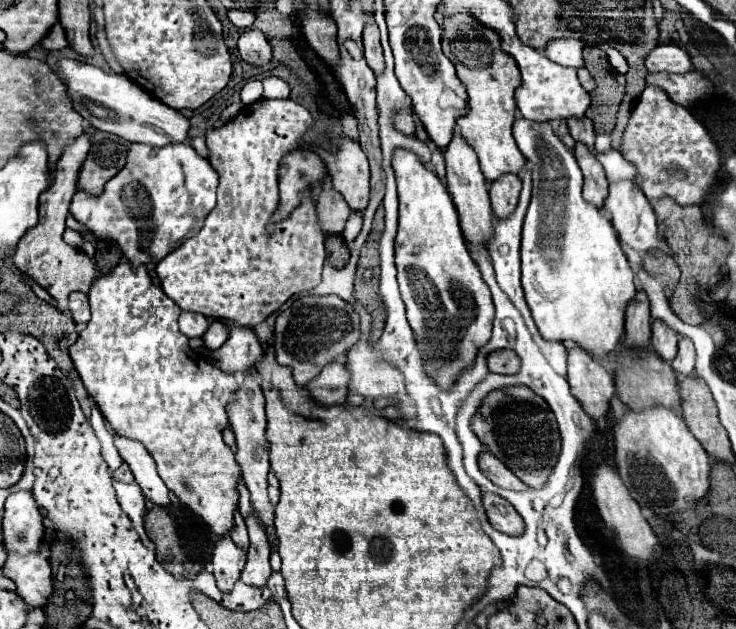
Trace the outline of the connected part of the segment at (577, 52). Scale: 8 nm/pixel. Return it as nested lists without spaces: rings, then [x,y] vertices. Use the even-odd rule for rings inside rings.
[[[562,37],[562,39],[550,39],[548,45],[544,47],[544,55],[550,57],[554,63],[564,65],[564,67],[582,67],[582,49],[586,47],[584,39],[570,39],[570,37]]]

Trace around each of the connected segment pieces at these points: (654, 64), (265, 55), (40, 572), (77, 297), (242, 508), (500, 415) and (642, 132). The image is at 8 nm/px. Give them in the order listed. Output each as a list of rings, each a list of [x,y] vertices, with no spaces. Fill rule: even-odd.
[[[658,45],[646,57],[648,73],[678,73],[684,75],[692,71],[690,55],[676,45]]]
[[[248,29],[238,39],[238,55],[246,63],[254,67],[262,67],[272,59],[272,47],[262,31]]]
[[[10,553],[2,573],[16,583],[18,595],[30,607],[44,607],[52,593],[52,571],[50,563],[40,553]]]
[[[72,291],[70,293],[70,299],[68,299],[68,307],[70,307],[70,313],[72,313],[72,317],[74,317],[76,323],[86,323],[90,319],[88,297],[84,293]]]
[[[239,477],[238,481],[238,491],[239,491],[239,504],[238,508],[241,515],[245,518],[246,515],[249,515],[252,512],[251,502],[250,502],[250,493],[243,482],[242,477]]]
[[[510,385],[490,391],[472,419],[472,431],[488,449],[478,455],[478,465],[494,485],[522,491],[528,487],[542,487],[542,483],[546,483],[546,475],[550,475],[558,459],[560,437],[554,413],[540,395],[524,385]]]
[[[646,85],[640,103],[632,111],[632,119],[622,139],[622,155],[636,165],[636,185],[648,199],[668,195],[680,205],[700,205],[720,169],[720,155],[716,155],[716,151],[692,151],[692,115],[688,109],[676,105],[654,85]]]

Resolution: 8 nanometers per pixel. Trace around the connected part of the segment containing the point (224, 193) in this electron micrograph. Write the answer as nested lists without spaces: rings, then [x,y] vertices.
[[[260,99],[260,101],[256,101],[256,103],[248,105],[248,107],[244,107],[244,109],[238,113],[238,117],[234,117],[234,119],[228,121],[228,123],[224,123],[222,127],[206,129],[204,139],[206,139],[206,147],[208,147],[208,153],[210,153],[210,155],[208,155],[208,163],[210,163],[210,165],[216,169],[216,173],[220,175],[218,203],[216,203],[216,207],[206,215],[200,233],[194,235],[194,237],[190,237],[190,239],[186,239],[180,247],[176,247],[172,253],[168,253],[168,255],[166,255],[162,261],[158,261],[158,265],[156,265],[156,273],[158,273],[158,277],[160,277],[160,283],[162,283],[164,293],[166,293],[180,309],[184,309],[184,311],[194,311],[194,313],[202,313],[204,317],[230,319],[230,321],[236,321],[236,323],[246,325],[246,327],[256,327],[256,325],[262,323],[270,313],[274,313],[282,303],[286,303],[294,293],[310,291],[310,289],[314,289],[314,287],[320,283],[322,265],[324,265],[322,255],[324,255],[324,259],[326,259],[326,251],[324,251],[324,247],[322,247],[326,235],[324,235],[324,231],[322,231],[322,227],[320,227],[318,213],[316,213],[316,207],[314,207],[312,191],[310,191],[310,189],[304,189],[304,191],[302,191],[302,201],[300,201],[300,205],[298,205],[286,219],[282,219],[282,221],[278,221],[278,223],[274,225],[274,233],[268,233],[268,231],[270,231],[270,219],[272,219],[274,211],[278,211],[278,199],[280,199],[280,193],[278,193],[278,171],[280,171],[280,163],[282,163],[282,159],[284,159],[290,151],[300,149],[302,137],[304,137],[304,133],[310,129],[310,125],[312,125],[312,115],[310,115],[310,111],[308,111],[306,107],[294,103],[292,99],[274,99],[274,101],[270,101],[270,99]]]

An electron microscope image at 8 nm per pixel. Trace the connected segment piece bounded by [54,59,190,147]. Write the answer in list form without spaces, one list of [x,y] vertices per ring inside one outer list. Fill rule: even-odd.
[[[58,59],[54,73],[66,85],[74,111],[78,111],[92,127],[114,133],[132,143],[148,143],[158,147],[186,141],[186,133],[190,127],[188,119],[178,111],[170,109],[168,105],[164,105],[162,101],[154,99],[148,91],[138,87],[126,75],[104,73],[94,65],[74,59]]]

